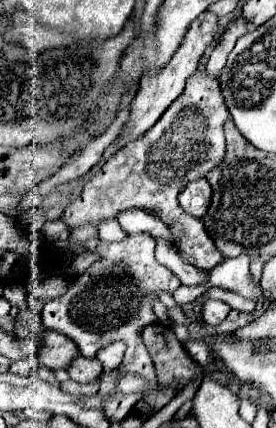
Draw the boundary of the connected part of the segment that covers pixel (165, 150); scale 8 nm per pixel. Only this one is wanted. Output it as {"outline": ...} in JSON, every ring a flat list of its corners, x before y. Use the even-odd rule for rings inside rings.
{"outline":[[197,69,185,85,181,97,159,117,159,123,151,127,143,137,131,141,119,153,115,153,97,173,85,183,81,195,65,209,63,221,75,229,81,225,99,225,105,219,115,219,125,209,143,209,159,213,167,223,173,237,179,241,179,253,185,263,199,269,213,269,223,257,211,237,207,235,203,221,187,215,177,201,179,191,189,181,203,179,215,169,225,155,223,125,229,117,227,105,221,95,219,79,207,75,205,69],[183,239,187,239,187,253,183,251]]}

